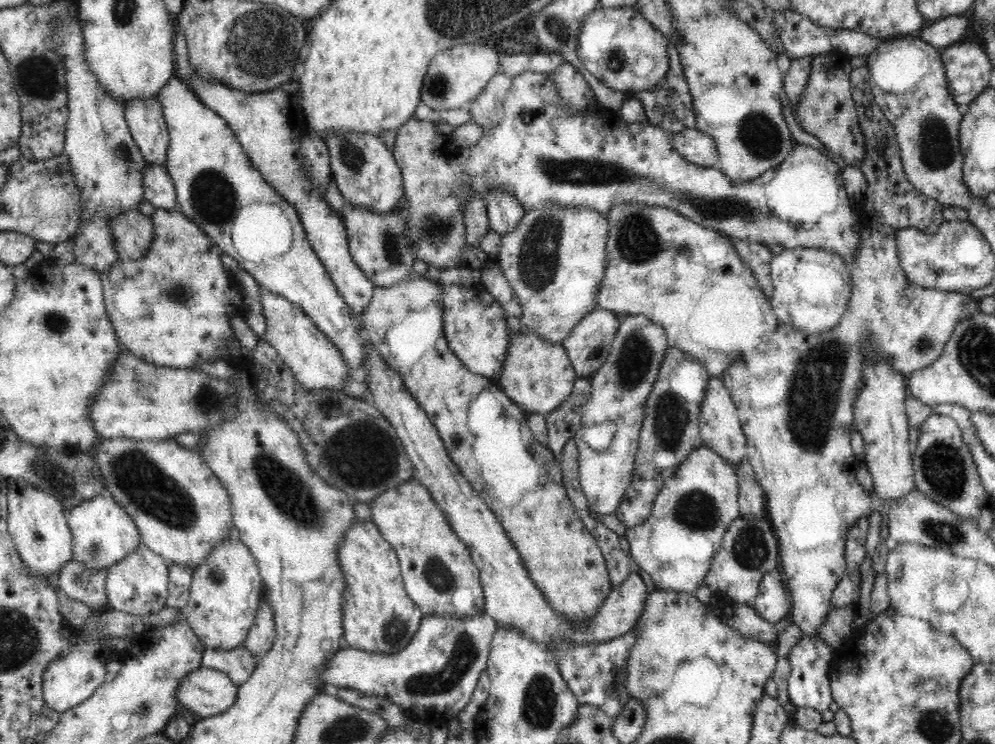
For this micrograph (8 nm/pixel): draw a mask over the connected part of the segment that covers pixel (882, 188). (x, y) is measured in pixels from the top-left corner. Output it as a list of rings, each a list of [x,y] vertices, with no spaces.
[[[867,66],[856,68],[851,73],[852,98],[856,103],[860,129],[865,139],[864,160],[858,166],[868,181],[868,192],[861,205],[862,210],[866,212],[870,220],[882,225],[893,226],[895,229],[912,227],[921,230],[924,234],[934,234],[946,219],[944,214],[946,206],[916,190],[916,187],[908,180],[896,132],[876,102],[869,82]]]

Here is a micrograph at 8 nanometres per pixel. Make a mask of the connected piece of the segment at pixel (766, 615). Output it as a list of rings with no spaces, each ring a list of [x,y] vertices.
[[[778,569],[764,574],[753,607],[761,618],[774,625],[783,619],[789,620],[791,598],[786,594],[784,578]]]

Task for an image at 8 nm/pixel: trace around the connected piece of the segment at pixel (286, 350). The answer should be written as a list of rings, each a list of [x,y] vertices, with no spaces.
[[[265,289],[260,290],[260,304],[262,313],[266,317],[266,330],[262,338],[268,341],[280,355],[280,358],[292,369],[298,382],[308,390],[343,390],[344,381],[348,382],[350,367],[344,361],[340,349],[326,337],[324,331],[320,331],[314,321],[306,315],[301,306],[292,304],[289,300]]]

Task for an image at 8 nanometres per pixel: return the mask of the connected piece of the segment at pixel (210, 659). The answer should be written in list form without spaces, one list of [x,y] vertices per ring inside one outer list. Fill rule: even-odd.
[[[244,645],[232,648],[232,650],[214,650],[213,647],[205,647],[202,654],[202,666],[226,673],[232,682],[239,686],[246,682],[256,668],[254,654],[248,652]]]

